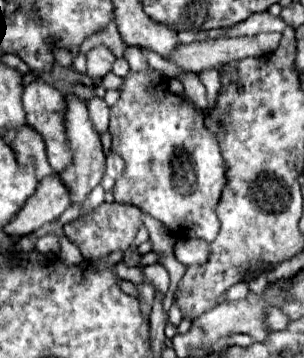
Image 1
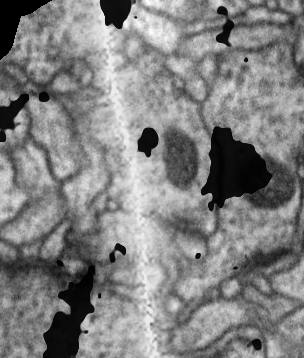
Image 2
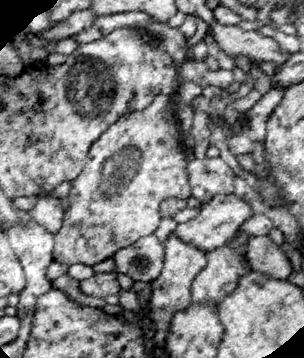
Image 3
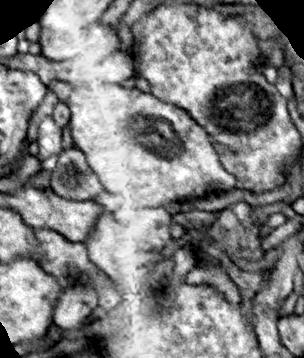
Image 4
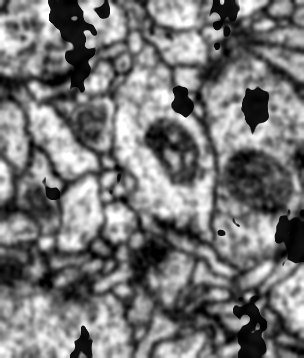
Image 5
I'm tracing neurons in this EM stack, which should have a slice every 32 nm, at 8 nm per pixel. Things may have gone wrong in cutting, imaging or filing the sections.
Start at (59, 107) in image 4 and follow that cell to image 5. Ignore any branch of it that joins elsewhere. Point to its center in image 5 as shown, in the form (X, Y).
(123, 64)

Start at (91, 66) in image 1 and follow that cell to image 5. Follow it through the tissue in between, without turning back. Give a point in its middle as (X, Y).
(98, 80)

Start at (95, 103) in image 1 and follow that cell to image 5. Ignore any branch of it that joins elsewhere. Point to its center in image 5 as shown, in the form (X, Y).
(93, 124)

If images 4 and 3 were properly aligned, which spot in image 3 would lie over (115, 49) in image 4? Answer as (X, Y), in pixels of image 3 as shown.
(30, 214)

